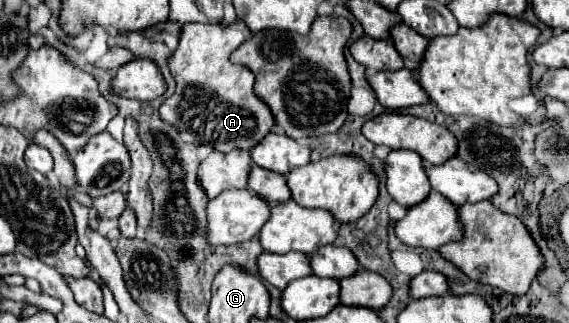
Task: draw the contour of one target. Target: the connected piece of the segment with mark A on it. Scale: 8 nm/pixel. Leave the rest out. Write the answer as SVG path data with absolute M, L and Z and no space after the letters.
M241 20L231 24L229 28L221 28L219 24L183 24L179 34L179 46L177 50L167 58L169 70L177 82L175 94L169 96L161 108L159 116L175 126L183 136L187 136L193 144L209 144L215 152L231 152L231 150L251 150L265 138L265 134L271 132L275 120L271 110L265 102L261 102L253 94L255 74L239 64L229 62L229 54L247 38L251 38L251 32L243 26Z

